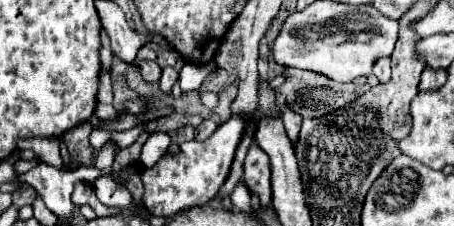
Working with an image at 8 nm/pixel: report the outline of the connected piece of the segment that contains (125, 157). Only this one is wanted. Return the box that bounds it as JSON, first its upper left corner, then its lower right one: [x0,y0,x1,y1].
[114,133,148,171]

